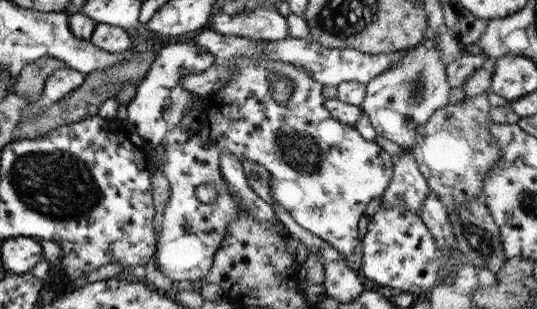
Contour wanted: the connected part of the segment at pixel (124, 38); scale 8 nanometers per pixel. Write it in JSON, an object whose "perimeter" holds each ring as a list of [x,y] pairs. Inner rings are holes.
{"perimeter":[[[105,23],[95,24],[95,30],[88,41],[109,54],[119,54],[119,52],[132,50],[139,45],[131,37],[129,30]]]}

